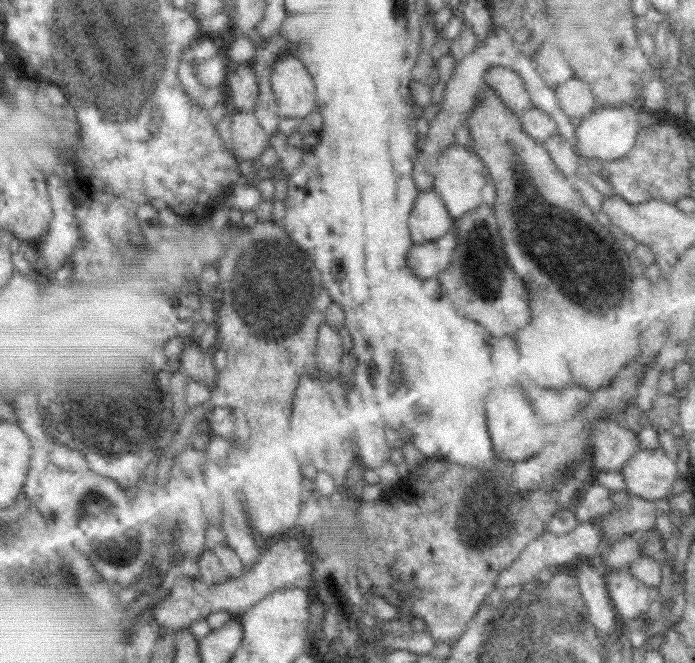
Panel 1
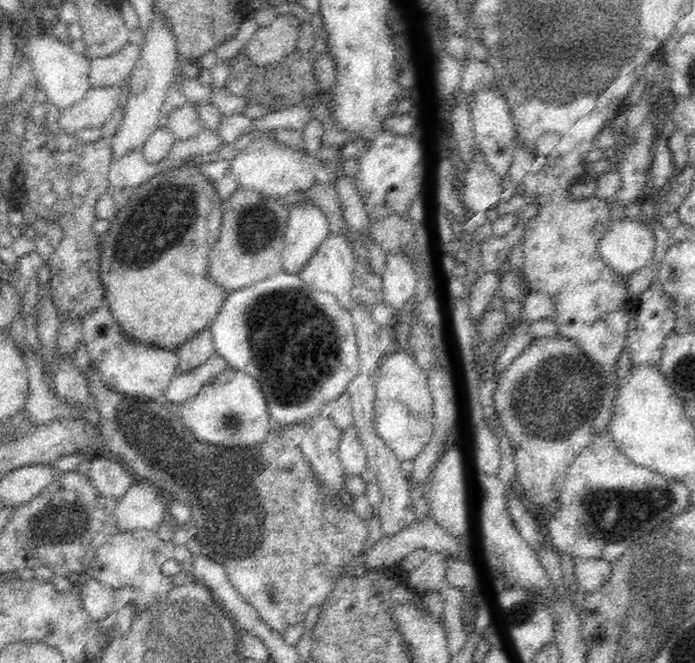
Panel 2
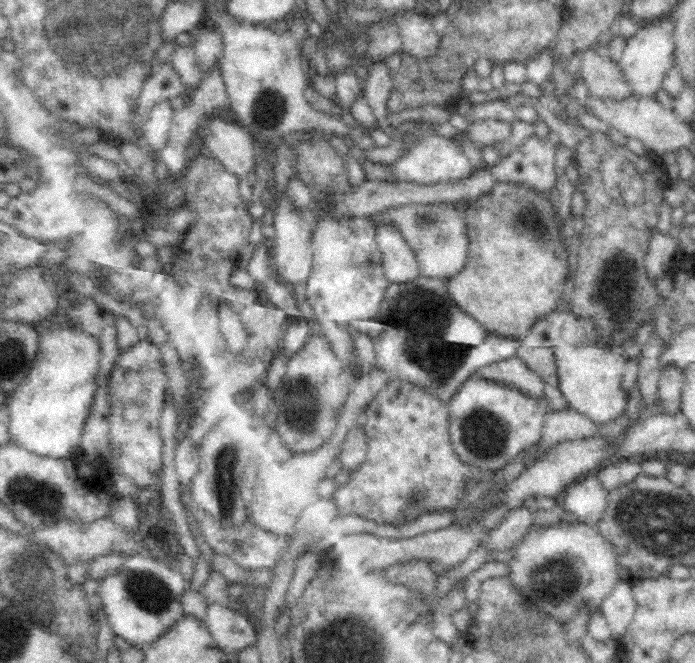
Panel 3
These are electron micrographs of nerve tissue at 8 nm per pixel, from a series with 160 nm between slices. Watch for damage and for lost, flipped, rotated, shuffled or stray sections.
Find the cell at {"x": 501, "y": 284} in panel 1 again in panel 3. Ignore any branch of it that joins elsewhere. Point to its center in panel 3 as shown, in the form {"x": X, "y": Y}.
{"x": 437, "y": 233}

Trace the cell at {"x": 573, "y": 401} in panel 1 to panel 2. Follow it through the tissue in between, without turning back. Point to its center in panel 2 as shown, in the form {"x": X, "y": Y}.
{"x": 184, "y": 385}

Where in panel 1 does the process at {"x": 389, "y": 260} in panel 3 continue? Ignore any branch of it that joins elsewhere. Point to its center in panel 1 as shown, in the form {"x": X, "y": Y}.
{"x": 430, "y": 220}

